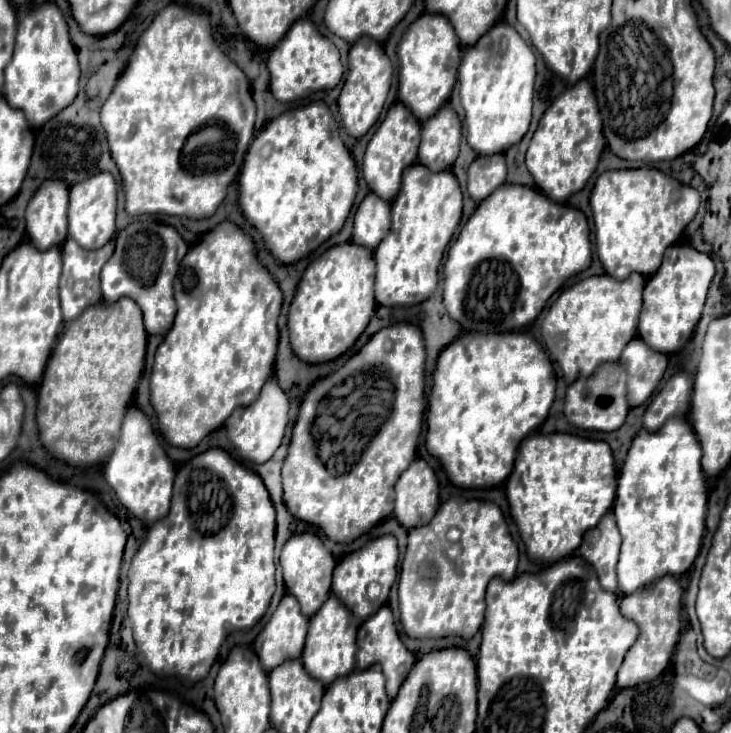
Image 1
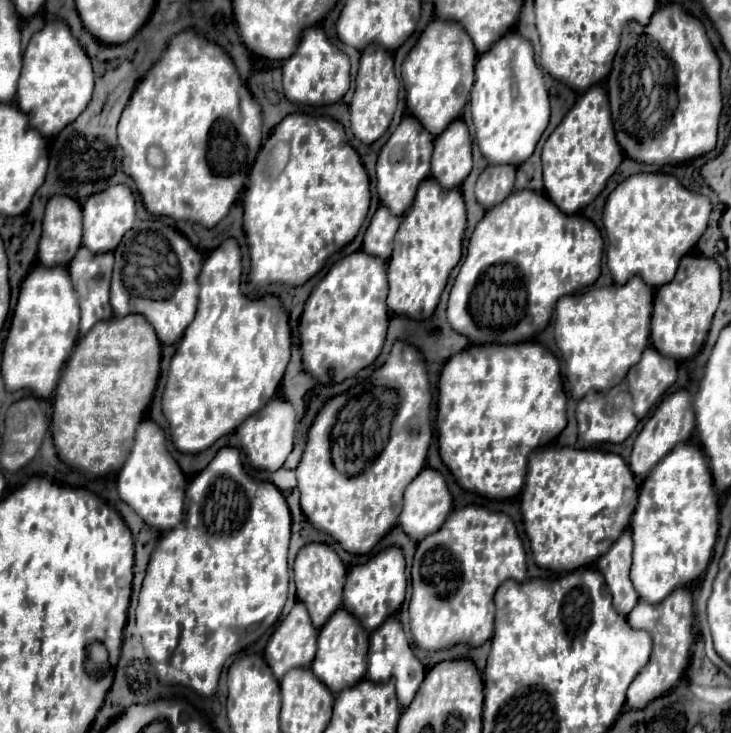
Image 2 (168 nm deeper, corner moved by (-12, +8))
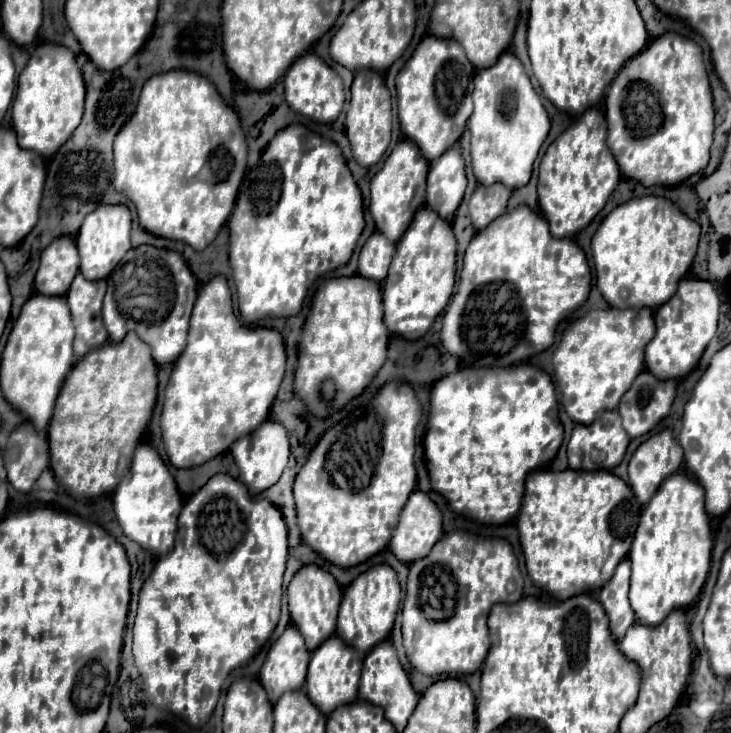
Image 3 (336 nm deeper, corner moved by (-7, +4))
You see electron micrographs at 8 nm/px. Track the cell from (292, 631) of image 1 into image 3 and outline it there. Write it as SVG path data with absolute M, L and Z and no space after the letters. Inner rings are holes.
M287 626L279 640L269 648L259 674L261 686L265 688L271 704L275 704L281 694L303 688L309 658L311 654L307 652L299 630L295 626Z

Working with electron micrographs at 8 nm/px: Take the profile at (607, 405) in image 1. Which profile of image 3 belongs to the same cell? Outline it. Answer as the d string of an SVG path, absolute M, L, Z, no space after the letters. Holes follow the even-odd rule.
M617 410L603 412L591 426L577 424L573 430L573 436L567 446L567 458L569 468L577 472L591 472L591 470L613 470L621 464L625 452L629 446L629 436L625 428L621 426L621 416Z

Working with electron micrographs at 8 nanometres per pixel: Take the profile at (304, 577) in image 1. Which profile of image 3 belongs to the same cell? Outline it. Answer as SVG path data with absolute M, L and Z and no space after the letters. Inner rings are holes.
M313 564L305 566L293 576L287 588L287 606L291 614L291 624L305 638L305 646L309 652L313 652L321 642L325 642L335 634L335 620L337 620L341 598L343 598L343 592L337 586L335 578L319 566L313 566Z

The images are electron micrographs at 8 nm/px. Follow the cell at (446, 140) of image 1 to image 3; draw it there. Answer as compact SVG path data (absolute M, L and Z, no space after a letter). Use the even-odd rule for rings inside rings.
M455 144L447 156L439 156L439 160L429 166L427 208L437 212L443 220L451 220L463 200L465 188L465 162L459 146Z

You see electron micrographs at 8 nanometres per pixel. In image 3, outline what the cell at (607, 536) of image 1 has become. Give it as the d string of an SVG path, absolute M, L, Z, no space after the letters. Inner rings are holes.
M623 560L617 566L613 578L601 588L601 592L597 596L611 620L609 630L617 642L621 642L625 632L635 624L635 612L631 610L629 598L627 598L629 576L631 576L629 560Z

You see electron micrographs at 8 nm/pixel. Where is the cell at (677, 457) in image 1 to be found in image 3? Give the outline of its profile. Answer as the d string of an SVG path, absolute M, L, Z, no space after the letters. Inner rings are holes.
M677 472L661 484L643 508L629 554L633 570L629 600L637 624L657 626L671 610L683 610L697 600L707 580L713 548L709 516L703 508L703 500L703 488L699 488L687 474Z

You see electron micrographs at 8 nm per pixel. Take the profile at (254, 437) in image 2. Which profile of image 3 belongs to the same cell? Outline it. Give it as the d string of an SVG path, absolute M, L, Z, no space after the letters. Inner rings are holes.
M267 420L255 432L239 438L231 446L231 454L233 454L233 460L235 460L237 468L239 468L239 482L243 482L249 488L249 494L257 496L263 490L271 488L281 478L283 468L287 466L287 460L289 460L287 430L281 424L277 424L273 420Z

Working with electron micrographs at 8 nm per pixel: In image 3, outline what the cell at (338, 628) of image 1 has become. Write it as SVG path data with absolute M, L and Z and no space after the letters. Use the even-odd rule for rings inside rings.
M331 636L311 654L305 694L323 714L331 714L339 706L353 704L357 700L361 668L363 668L363 656L359 656L355 648L347 648L347 644L343 644L337 636Z

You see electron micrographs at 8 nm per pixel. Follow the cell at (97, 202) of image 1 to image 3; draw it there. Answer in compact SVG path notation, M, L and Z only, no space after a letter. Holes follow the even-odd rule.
M99 206L97 210L93 210L85 218L75 238L79 260L81 260L79 272L91 282L105 280L113 272L113 268L119 264L119 260L129 252L131 248L129 232L131 232L131 214L125 206Z

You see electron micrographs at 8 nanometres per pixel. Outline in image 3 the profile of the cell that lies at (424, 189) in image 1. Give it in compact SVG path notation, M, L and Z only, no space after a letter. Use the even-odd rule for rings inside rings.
M421 208L419 216L415 216L411 228L407 228L395 248L397 252L391 262L391 272L383 282L385 324L395 336L405 340L419 340L427 334L437 314L447 306L451 298L455 284L457 240L453 236L451 222L439 220L435 212Z

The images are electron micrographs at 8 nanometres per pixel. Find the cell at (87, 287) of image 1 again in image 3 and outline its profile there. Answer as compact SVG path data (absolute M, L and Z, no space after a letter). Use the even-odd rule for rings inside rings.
M81 274L75 276L69 292L67 304L75 324L75 342L73 352L77 358L83 358L87 352L103 346L109 336L101 320L101 306L105 296L105 282L89 282Z

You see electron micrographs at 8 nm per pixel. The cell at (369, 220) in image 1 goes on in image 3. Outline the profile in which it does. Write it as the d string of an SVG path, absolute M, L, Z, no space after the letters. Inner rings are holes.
M375 232L361 250L359 276L373 282L383 282L387 278L387 270L393 254L395 254L395 246L387 244L387 240L383 240L379 232Z

